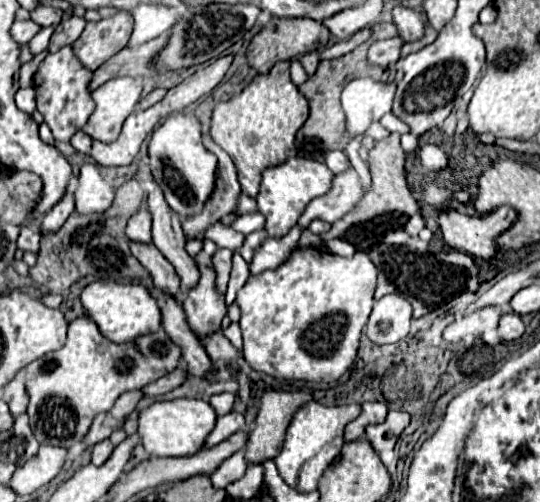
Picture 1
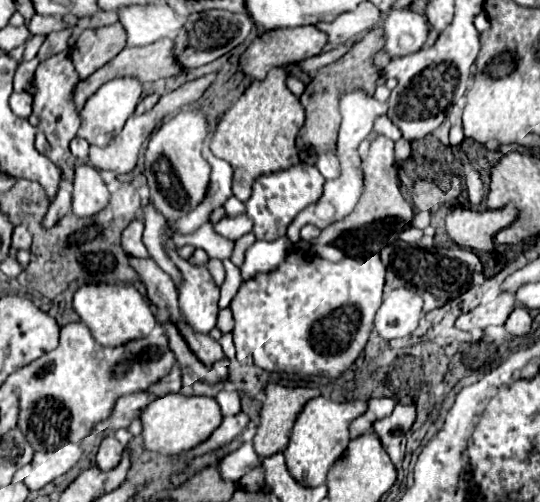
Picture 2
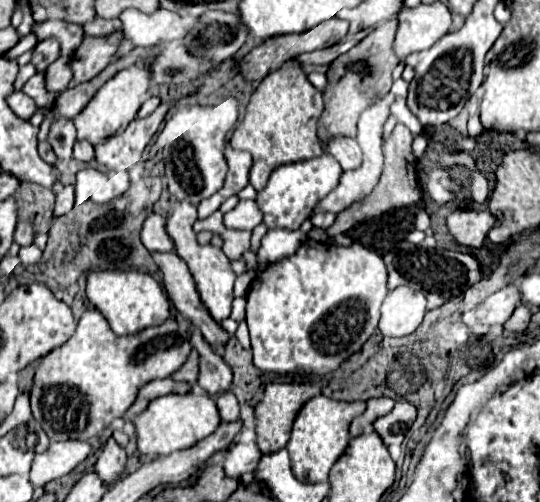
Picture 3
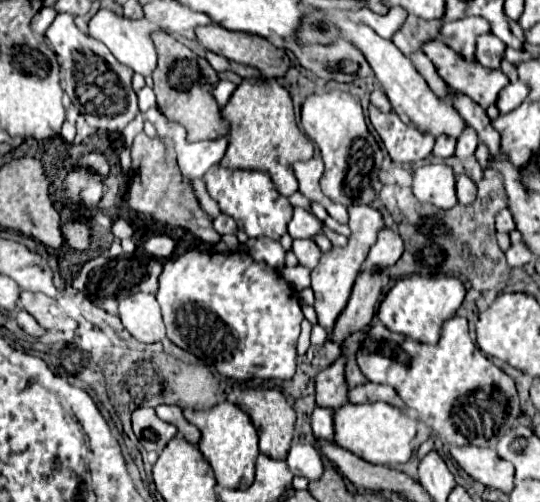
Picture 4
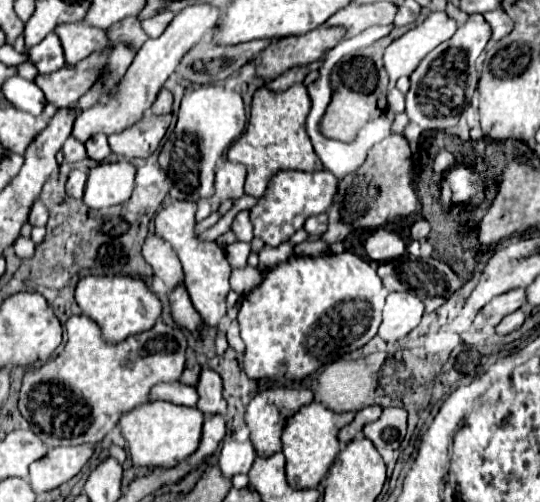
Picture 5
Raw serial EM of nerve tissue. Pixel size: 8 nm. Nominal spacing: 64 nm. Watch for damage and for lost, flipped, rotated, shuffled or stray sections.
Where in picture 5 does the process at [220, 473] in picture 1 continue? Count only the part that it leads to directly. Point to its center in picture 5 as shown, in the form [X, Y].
[237, 458]

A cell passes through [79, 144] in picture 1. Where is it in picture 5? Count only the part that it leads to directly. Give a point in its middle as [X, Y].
[98, 148]

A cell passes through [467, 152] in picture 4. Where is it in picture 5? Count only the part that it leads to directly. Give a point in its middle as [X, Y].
[75, 152]

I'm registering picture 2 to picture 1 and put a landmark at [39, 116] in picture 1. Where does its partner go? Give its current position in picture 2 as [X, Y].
[32, 121]

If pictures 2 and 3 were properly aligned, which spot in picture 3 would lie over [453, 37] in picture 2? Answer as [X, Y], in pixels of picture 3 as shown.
[468, 26]

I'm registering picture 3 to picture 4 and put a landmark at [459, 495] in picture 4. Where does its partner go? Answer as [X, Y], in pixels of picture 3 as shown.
[88, 489]

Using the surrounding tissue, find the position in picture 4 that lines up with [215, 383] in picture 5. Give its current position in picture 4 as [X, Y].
[324, 383]

